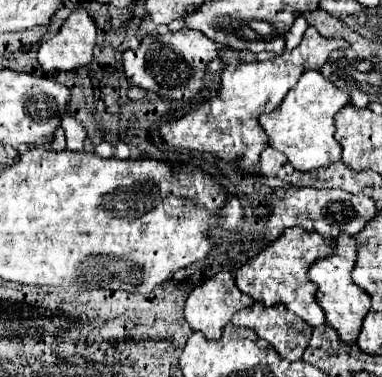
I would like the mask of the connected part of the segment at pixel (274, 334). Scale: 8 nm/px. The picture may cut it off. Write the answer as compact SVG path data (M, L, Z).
M255 303L251 309L233 315L231 323L253 329L287 361L299 361L313 335L313 327L295 317L283 304L263 307Z

